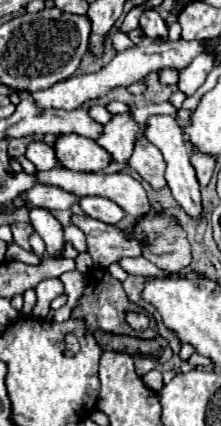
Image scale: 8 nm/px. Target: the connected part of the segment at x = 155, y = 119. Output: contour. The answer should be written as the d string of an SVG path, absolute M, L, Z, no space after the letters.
M153 115L149 121L147 121L147 127L145 127L145 135L147 139L163 153L165 161L167 161L167 171L165 171L165 177L167 177L167 185L175 197L175 201L179 203L179 207L193 219L199 219L203 215L203 205L201 205L201 193L199 193L199 183L197 183L197 177L195 177L195 169L189 161L189 147L185 145L183 141L183 129L181 125L169 117L169 115Z

